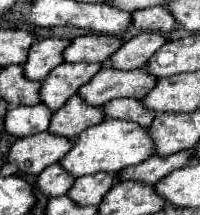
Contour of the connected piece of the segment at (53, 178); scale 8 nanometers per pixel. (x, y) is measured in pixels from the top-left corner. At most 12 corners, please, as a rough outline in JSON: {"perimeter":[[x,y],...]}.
{"perimeter":[[60,164],[46,168],[36,184],[46,196],[62,196],[74,184]]}

